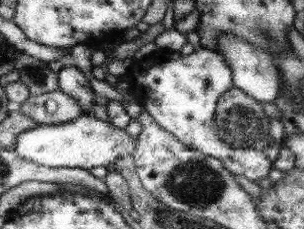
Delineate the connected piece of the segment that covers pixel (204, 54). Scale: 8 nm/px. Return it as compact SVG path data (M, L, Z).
M199 48L189 55L183 55L180 51L158 50L135 79L133 91L143 109L166 131L173 132L190 148L221 160L230 172L244 175L256 183L273 169L270 159L254 149L232 149L216 130L217 103L222 94L235 87L232 85L232 72L225 56L218 51Z

